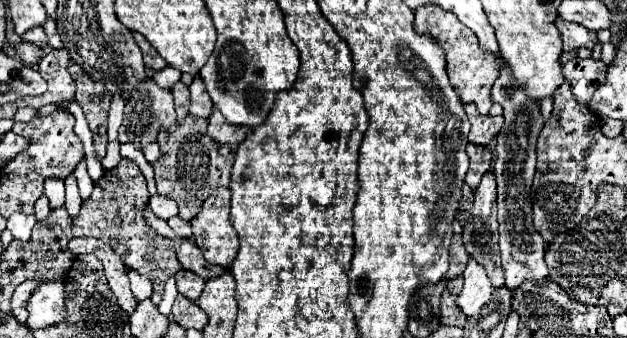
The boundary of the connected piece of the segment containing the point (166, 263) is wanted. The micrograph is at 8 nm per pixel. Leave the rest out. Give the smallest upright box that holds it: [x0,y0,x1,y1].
[73,158,182,304]

